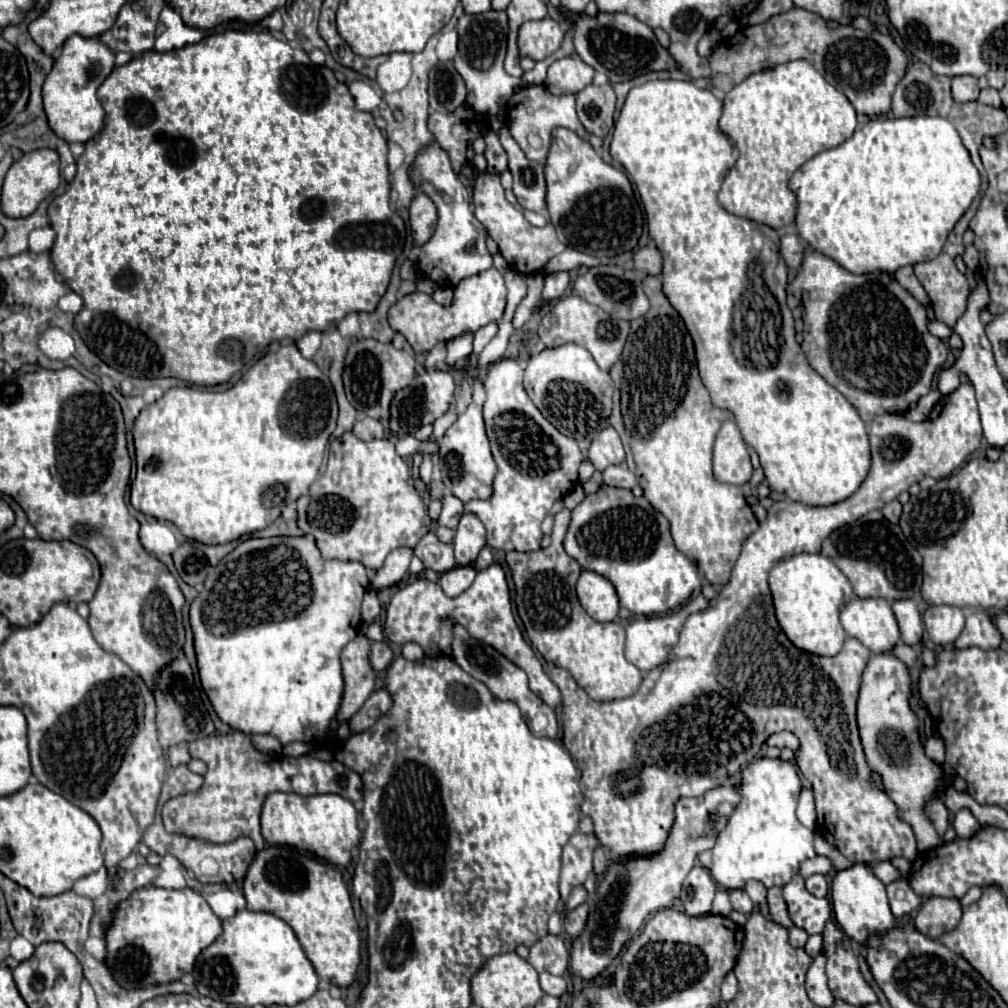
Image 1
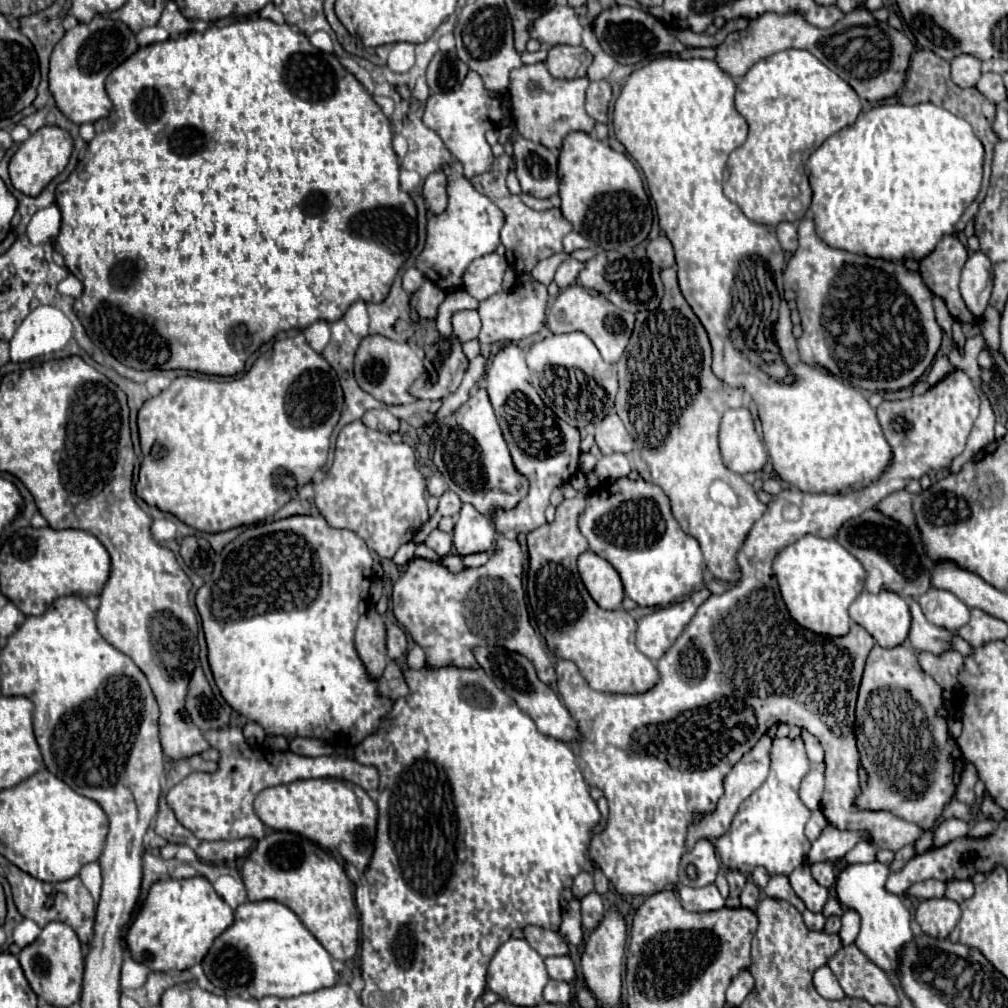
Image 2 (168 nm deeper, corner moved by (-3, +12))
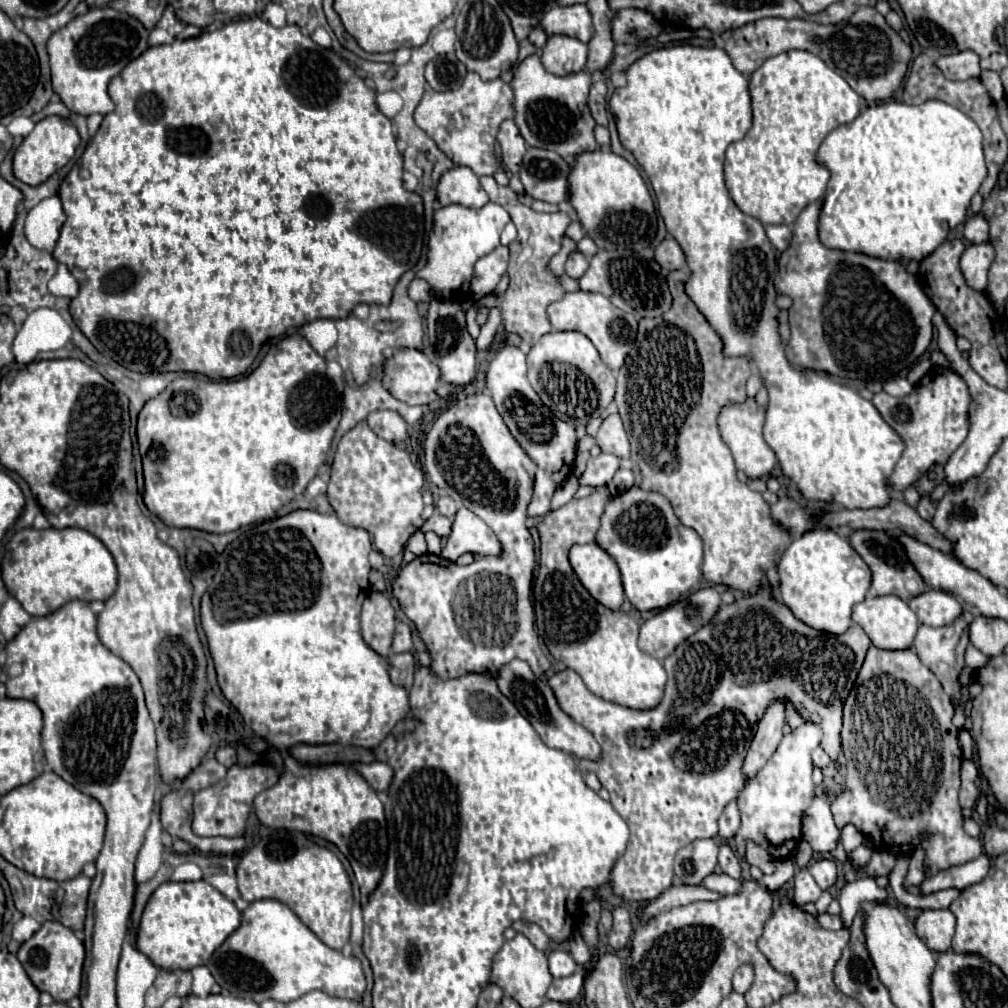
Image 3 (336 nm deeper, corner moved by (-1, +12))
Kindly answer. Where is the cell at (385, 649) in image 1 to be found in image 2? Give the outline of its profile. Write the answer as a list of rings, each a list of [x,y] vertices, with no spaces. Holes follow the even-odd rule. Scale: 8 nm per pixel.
[[[392,624],[392,626],[386,626],[386,650],[388,650],[388,658],[392,660],[398,660],[402,658],[402,654],[406,652],[406,634],[402,632],[400,626]]]

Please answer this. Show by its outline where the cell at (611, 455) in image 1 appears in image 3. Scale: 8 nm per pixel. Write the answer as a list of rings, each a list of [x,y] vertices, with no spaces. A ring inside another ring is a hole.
[[[618,414],[604,418],[596,434],[596,444],[602,448],[602,452],[610,452],[618,458],[630,458],[630,442]]]

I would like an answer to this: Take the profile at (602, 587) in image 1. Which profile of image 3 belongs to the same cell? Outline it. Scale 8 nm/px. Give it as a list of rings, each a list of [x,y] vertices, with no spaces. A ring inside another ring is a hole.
[[[596,542],[574,544],[570,548],[570,564],[584,588],[606,608],[618,610],[624,602],[620,570],[614,558]]]

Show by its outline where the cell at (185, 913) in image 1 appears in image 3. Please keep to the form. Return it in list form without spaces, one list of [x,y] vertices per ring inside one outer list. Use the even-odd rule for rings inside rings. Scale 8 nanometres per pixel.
[[[206,880],[166,882],[148,900],[136,946],[162,970],[192,970],[210,960],[214,950],[240,926],[240,910]]]

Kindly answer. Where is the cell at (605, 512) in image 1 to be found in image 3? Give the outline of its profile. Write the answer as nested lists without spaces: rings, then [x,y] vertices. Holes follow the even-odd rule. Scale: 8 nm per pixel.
[[[630,488],[612,498],[600,518],[596,542],[616,560],[626,598],[636,610],[658,610],[676,604],[702,576],[702,540],[672,512],[670,502],[658,492]]]

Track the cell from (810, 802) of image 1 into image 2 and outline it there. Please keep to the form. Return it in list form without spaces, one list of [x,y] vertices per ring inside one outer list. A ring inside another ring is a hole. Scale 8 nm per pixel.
[[[810,770],[802,784],[800,784],[800,800],[810,808],[818,810],[820,808],[820,796],[824,790],[824,774],[818,770]]]

